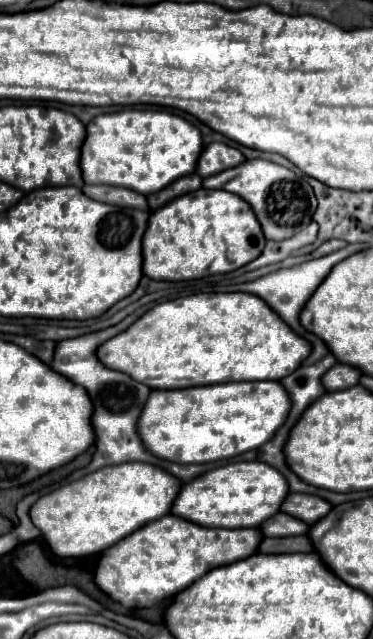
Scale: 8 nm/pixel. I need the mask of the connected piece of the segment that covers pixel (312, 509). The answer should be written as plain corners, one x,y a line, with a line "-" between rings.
290,493
286,495
286,503
282,503
282,513
300,519
308,525
314,525
318,519
330,511
332,505
316,495
306,495
306,493

